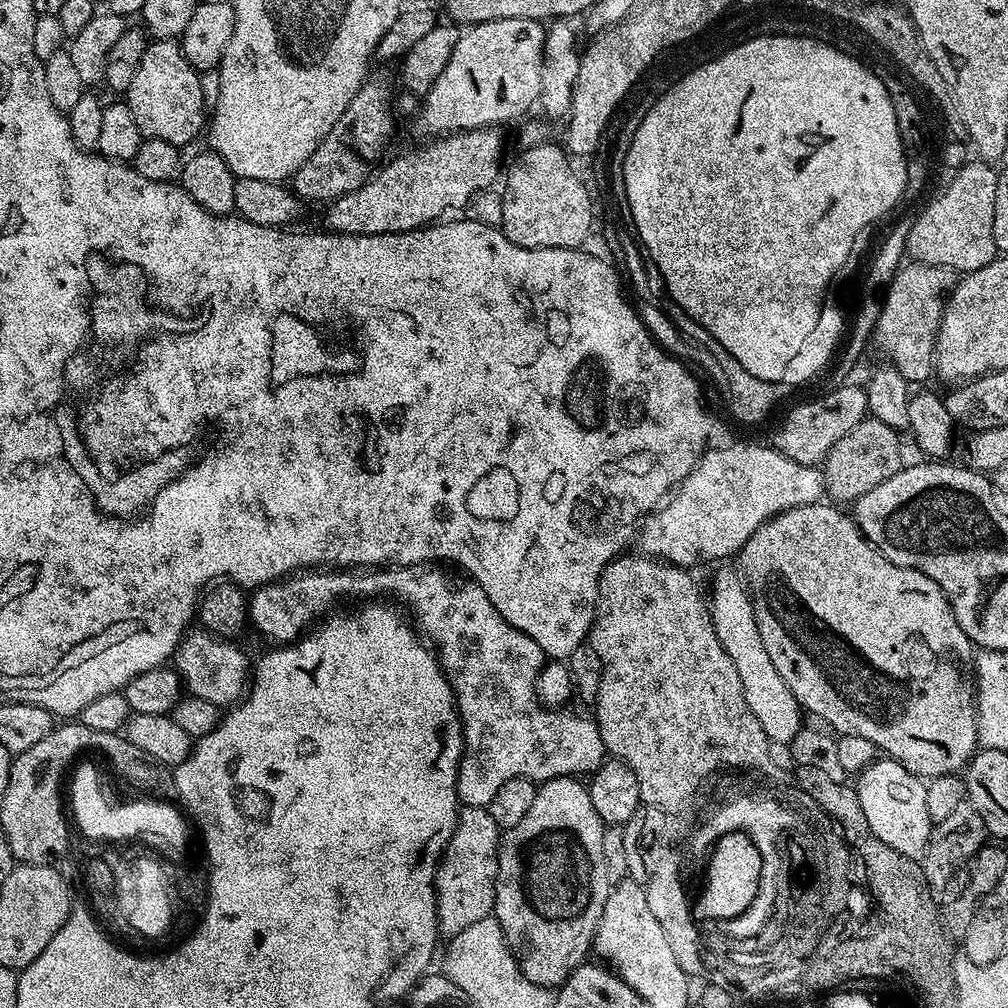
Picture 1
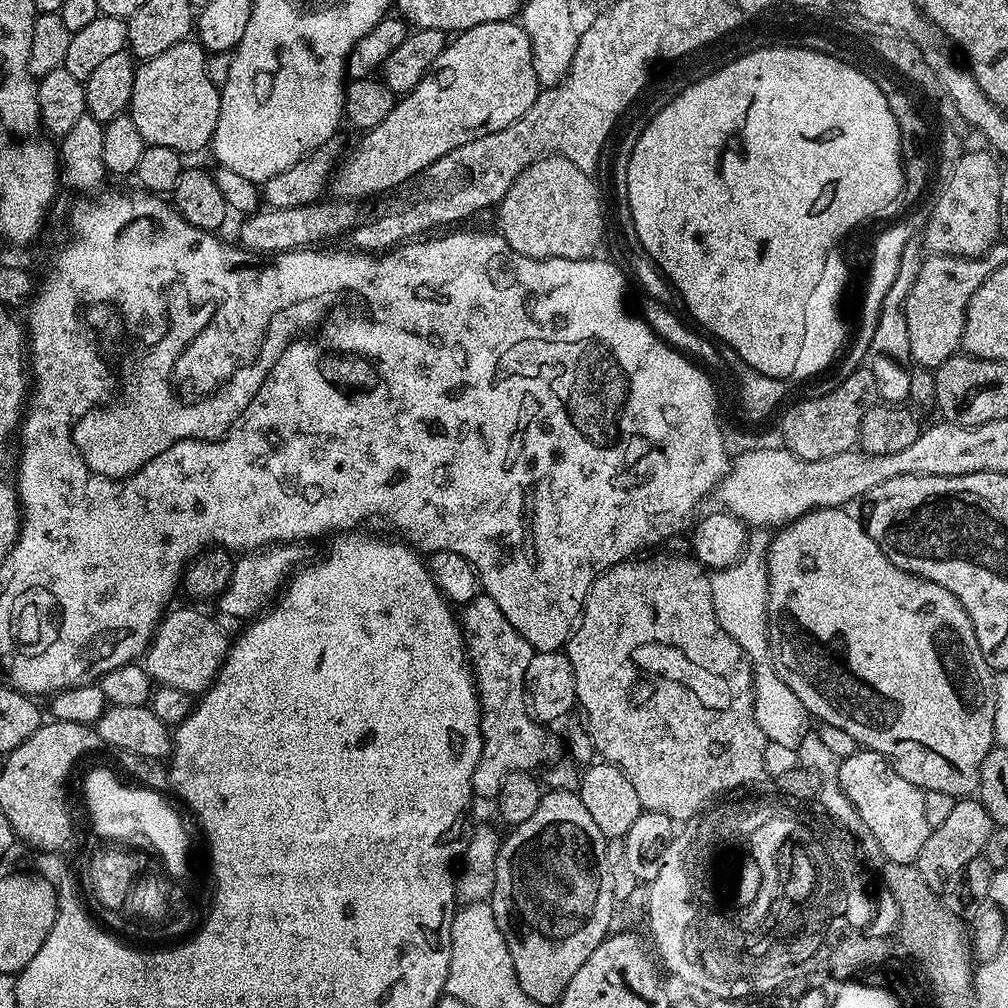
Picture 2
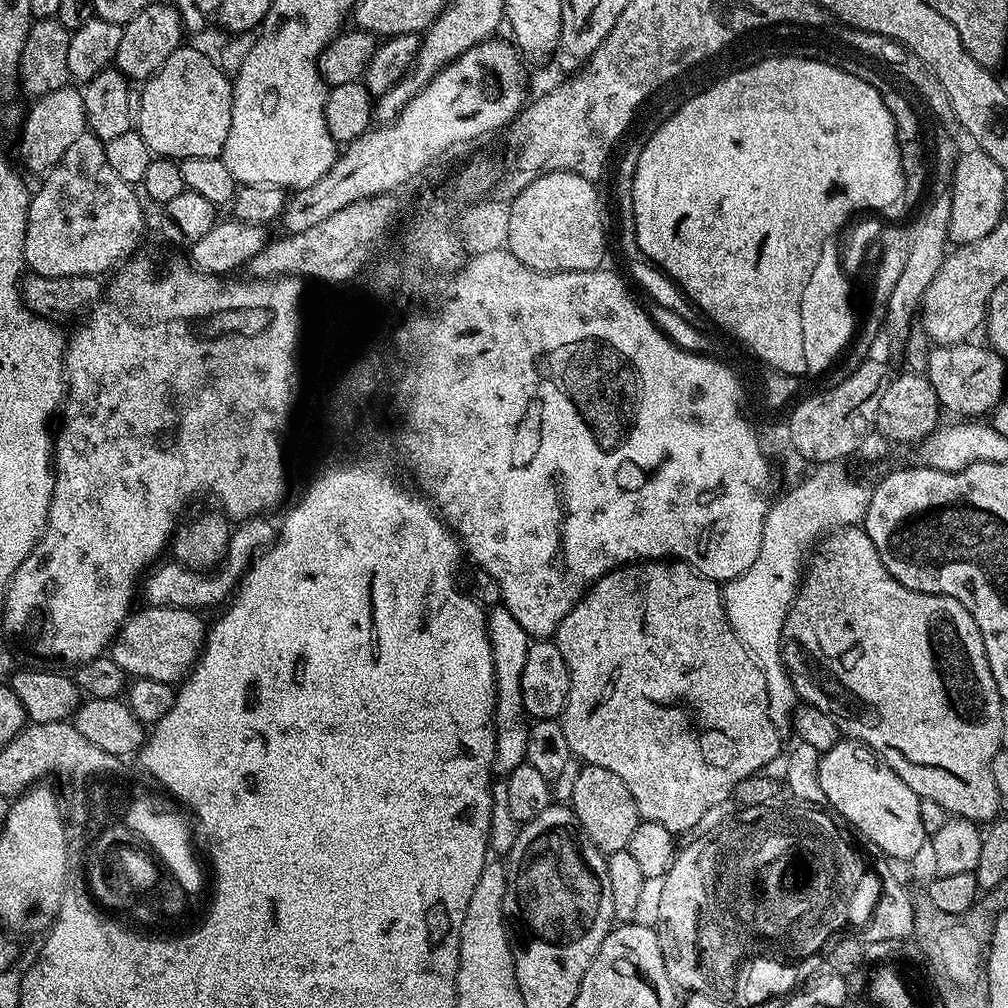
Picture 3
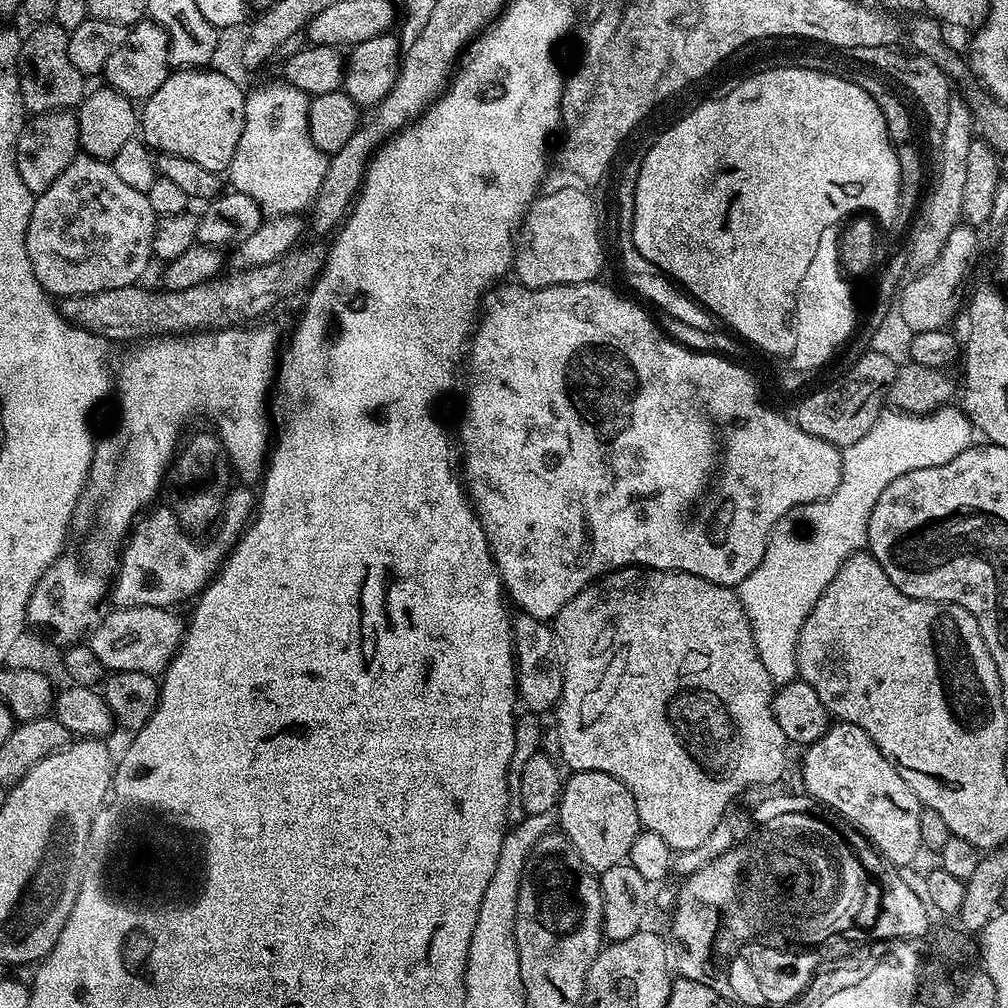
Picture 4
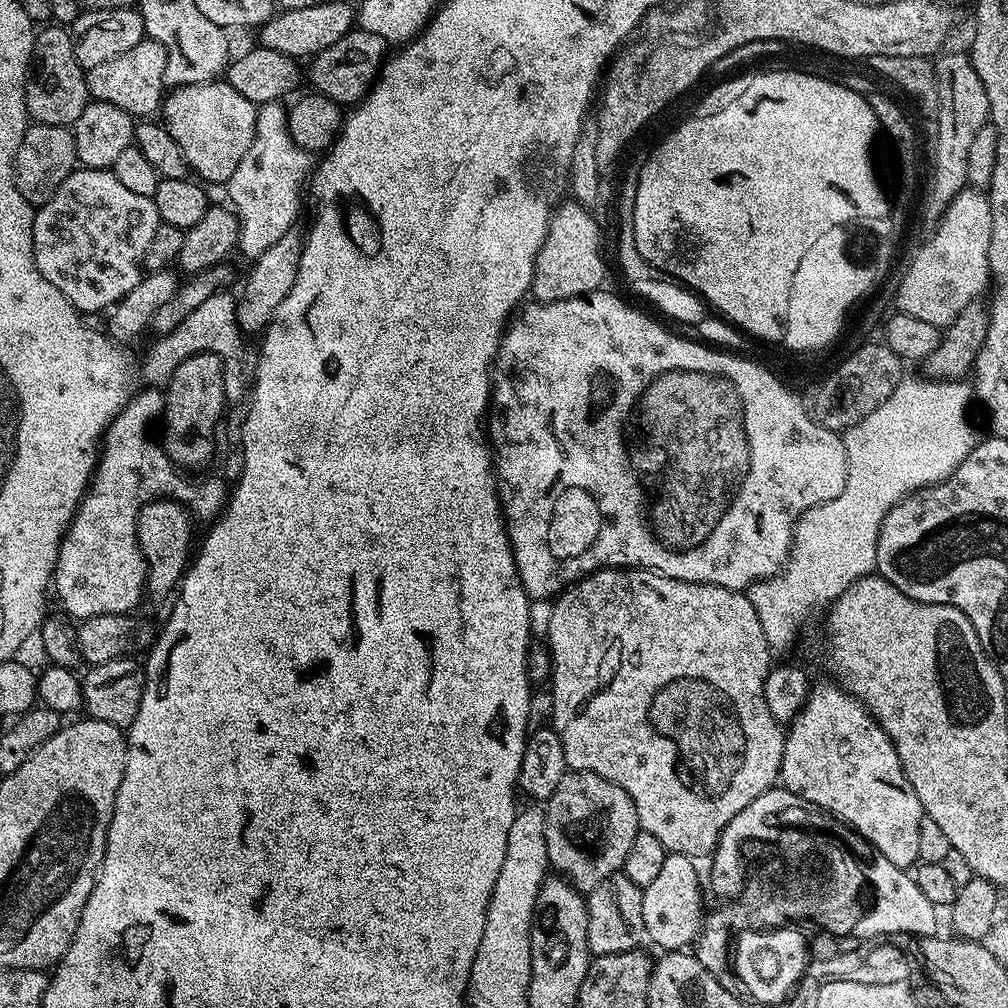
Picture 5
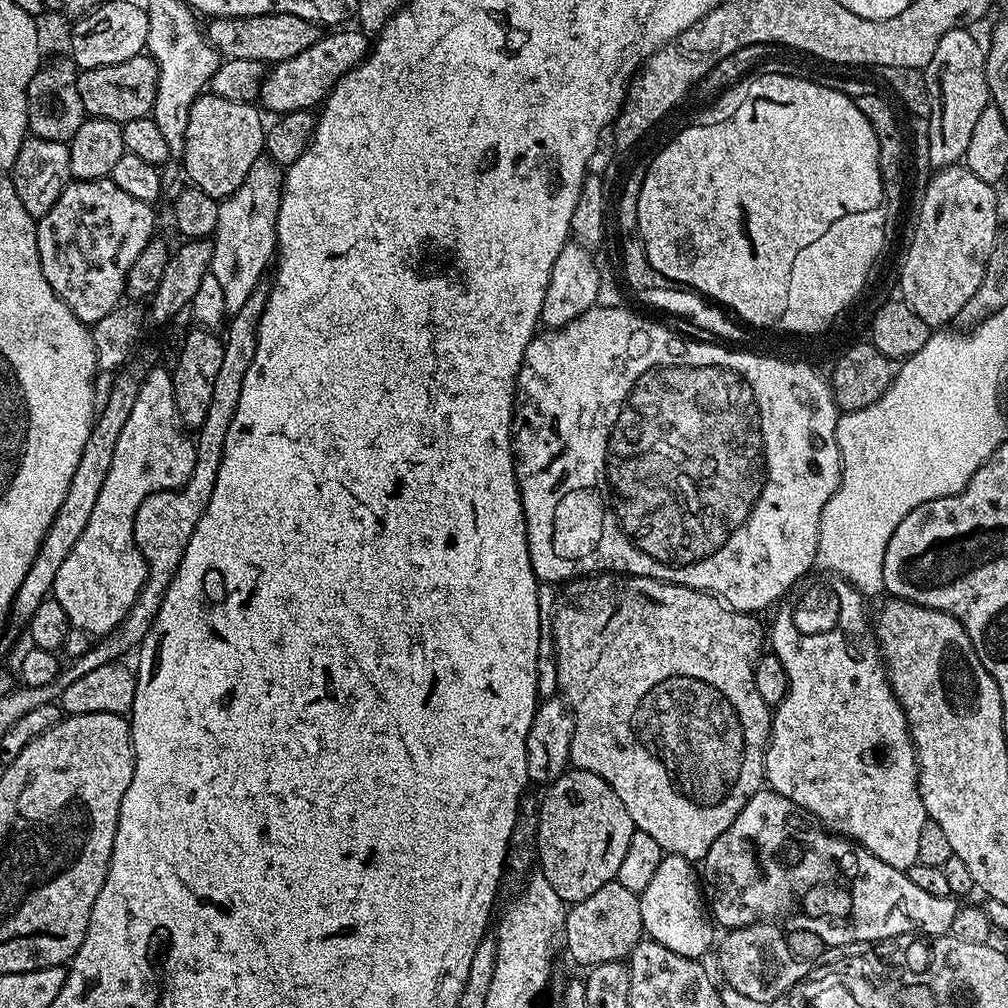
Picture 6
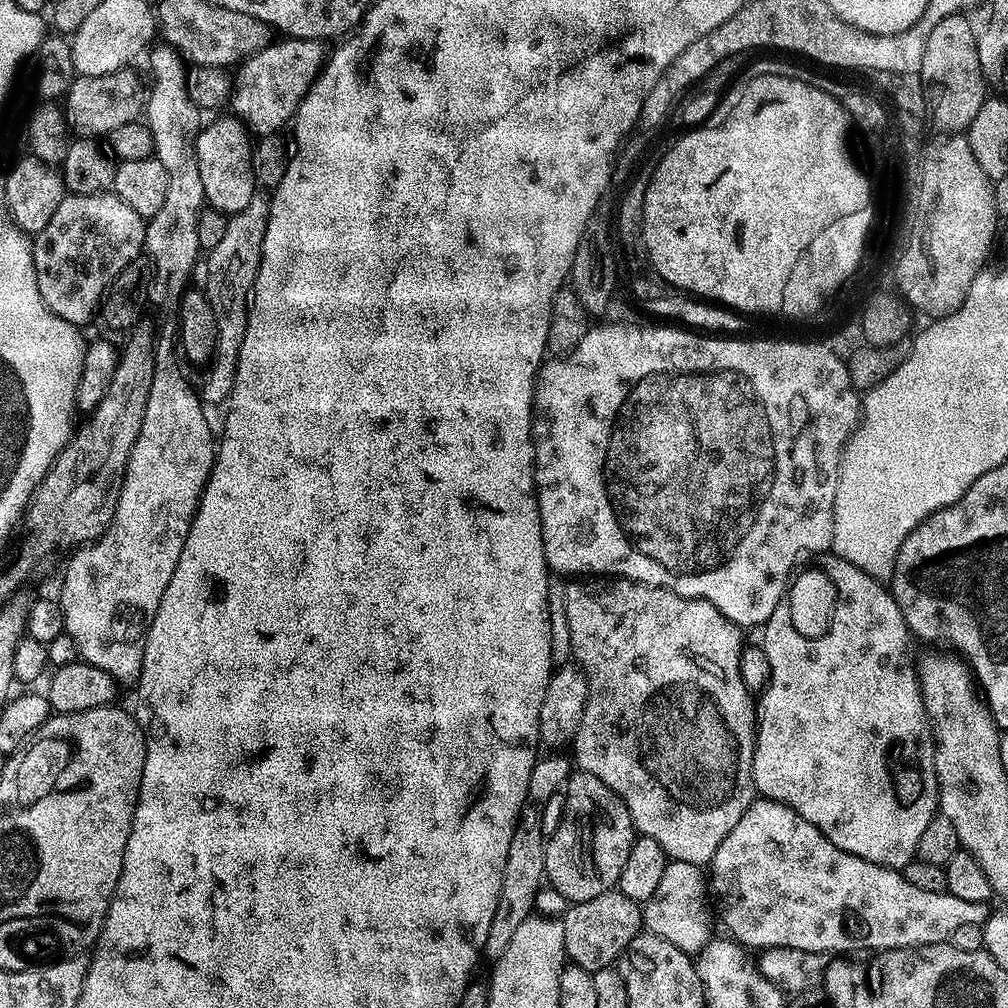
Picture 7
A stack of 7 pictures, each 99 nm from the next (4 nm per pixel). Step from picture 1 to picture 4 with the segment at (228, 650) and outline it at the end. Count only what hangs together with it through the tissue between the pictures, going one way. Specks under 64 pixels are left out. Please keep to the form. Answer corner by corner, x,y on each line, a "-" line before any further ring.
154,606
116,608
100,625
97,623
91,629
86,643
105,670
138,670
142,674
156,676
163,673
169,662
176,657
180,641
184,638
185,621
179,620
174,613
167,608

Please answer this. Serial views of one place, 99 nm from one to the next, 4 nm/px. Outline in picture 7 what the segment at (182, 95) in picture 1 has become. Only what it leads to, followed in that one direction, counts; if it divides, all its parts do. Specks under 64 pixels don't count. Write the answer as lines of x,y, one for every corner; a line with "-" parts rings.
235,115
220,116
201,127
196,136
198,171
202,177
202,190
207,207
225,214
241,212
257,195
258,185
252,173
253,137
243,120

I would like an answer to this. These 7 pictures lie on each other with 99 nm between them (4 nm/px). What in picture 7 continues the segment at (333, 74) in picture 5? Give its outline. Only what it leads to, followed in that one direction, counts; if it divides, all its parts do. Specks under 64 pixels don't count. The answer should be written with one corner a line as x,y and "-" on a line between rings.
280,38
271,44
267,44
258,54
254,54
249,60
243,61
235,69
234,87
230,97
231,111
243,120
257,137
279,133
281,131
279,128
287,120
289,123
295,117
302,98
310,90
312,83
320,77
326,63
324,48
325,45
319,40
293,40
291,38

